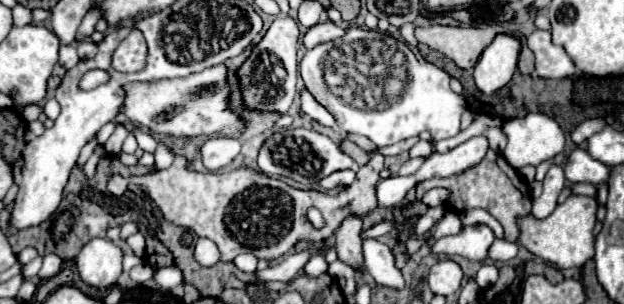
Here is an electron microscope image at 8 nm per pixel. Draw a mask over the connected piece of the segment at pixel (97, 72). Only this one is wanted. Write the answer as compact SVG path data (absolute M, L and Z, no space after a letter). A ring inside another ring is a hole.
M91 69L91 71L87 71L87 73L83 75L83 79L79 81L79 87L81 87L83 91L89 91L89 89L97 87L99 83L105 83L107 79L109 79L109 73L107 73L107 71L101 71L101 69Z

